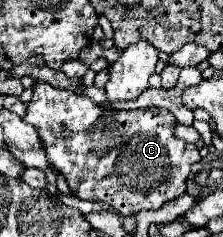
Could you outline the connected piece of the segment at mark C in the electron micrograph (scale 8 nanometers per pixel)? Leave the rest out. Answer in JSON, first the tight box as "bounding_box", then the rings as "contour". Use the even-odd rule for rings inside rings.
{"bounding_box":[24,81,200,215],"contour":[[[44,81],[34,83],[34,95],[28,103],[24,121],[36,127],[40,141],[46,149],[50,165],[62,173],[74,197],[102,203],[118,211],[120,215],[136,215],[146,209],[160,209],[164,203],[174,201],[186,191],[186,179],[194,163],[200,161],[200,151],[174,135],[176,118],[167,109],[148,107],[136,111],[112,111],[96,105],[92,99],[78,95],[74,91],[56,89]]]}

